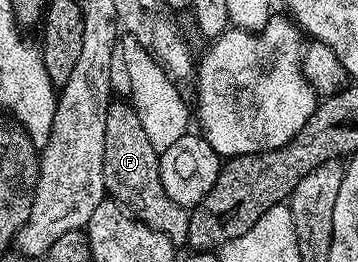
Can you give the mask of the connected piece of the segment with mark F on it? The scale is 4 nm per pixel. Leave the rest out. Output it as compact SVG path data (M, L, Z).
M115 100L104 119L104 187L107 194L136 220L152 227L152 231L160 231L169 241L185 242L190 217L187 206L168 199L168 191L164 191L164 183L160 183L160 155L152 143L148 143L148 135L133 104L123 101Z

